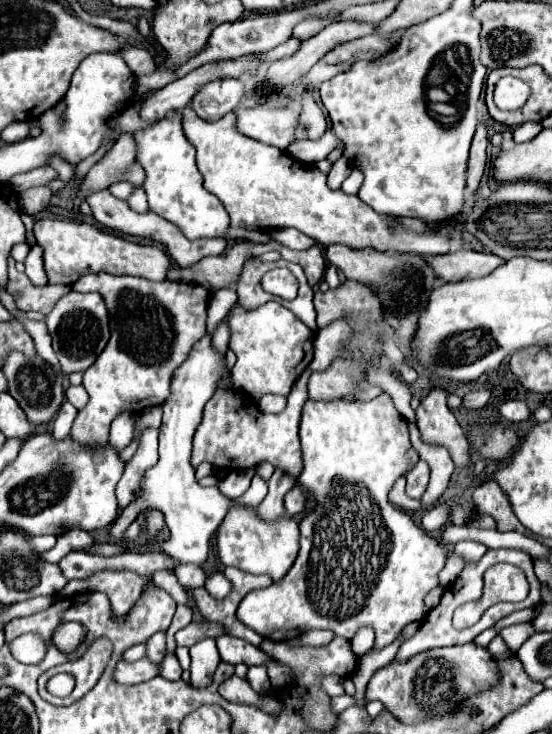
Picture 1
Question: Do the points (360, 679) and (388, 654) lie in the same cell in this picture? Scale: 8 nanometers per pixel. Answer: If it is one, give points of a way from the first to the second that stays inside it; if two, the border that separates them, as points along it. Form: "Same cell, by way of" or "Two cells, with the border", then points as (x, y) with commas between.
Same cell, by way of (366, 673)

